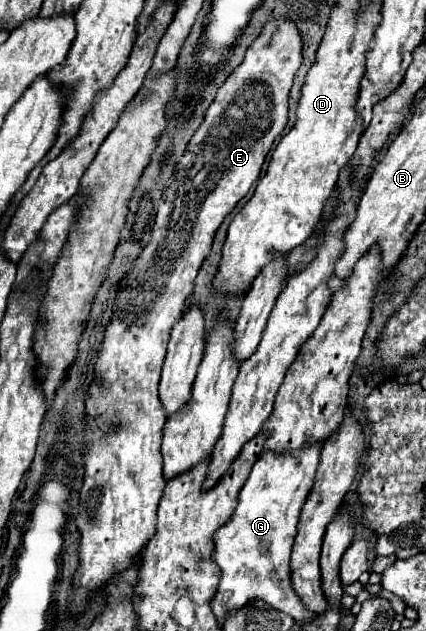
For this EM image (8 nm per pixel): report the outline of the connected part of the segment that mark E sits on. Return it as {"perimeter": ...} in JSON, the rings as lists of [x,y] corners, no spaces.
{"perimeter":[[[277,17],[265,23],[261,35],[249,45],[243,63],[219,87],[215,101],[209,105],[205,113],[205,121],[191,137],[187,151],[179,159],[175,173],[169,179],[169,185],[159,203],[151,241],[147,243],[143,253],[135,259],[133,269],[121,281],[119,295],[115,297],[113,303],[113,319],[107,325],[107,333],[95,363],[95,381],[91,383],[89,397],[87,397],[89,439],[87,439],[87,451],[83,455],[85,479],[79,497],[81,505],[75,519],[81,531],[81,547],[79,547],[81,567],[75,575],[75,595],[71,597],[75,603],[73,611],[85,605],[87,597],[95,587],[103,587],[115,573],[129,567],[133,557],[155,533],[157,505],[165,487],[163,467],[161,467],[163,457],[159,455],[159,451],[161,451],[163,425],[167,421],[167,413],[159,399],[157,387],[161,377],[161,365],[165,359],[167,339],[171,333],[169,329],[171,325],[175,325],[175,321],[185,309],[187,297],[193,293],[193,279],[197,277],[203,259],[209,255],[217,227],[223,223],[225,215],[233,211],[237,201],[257,181],[263,161],[275,137],[281,135],[281,131],[287,125],[289,89],[293,85],[293,77],[303,59],[301,51],[303,51],[303,43],[301,43],[299,27],[293,21]]]}

